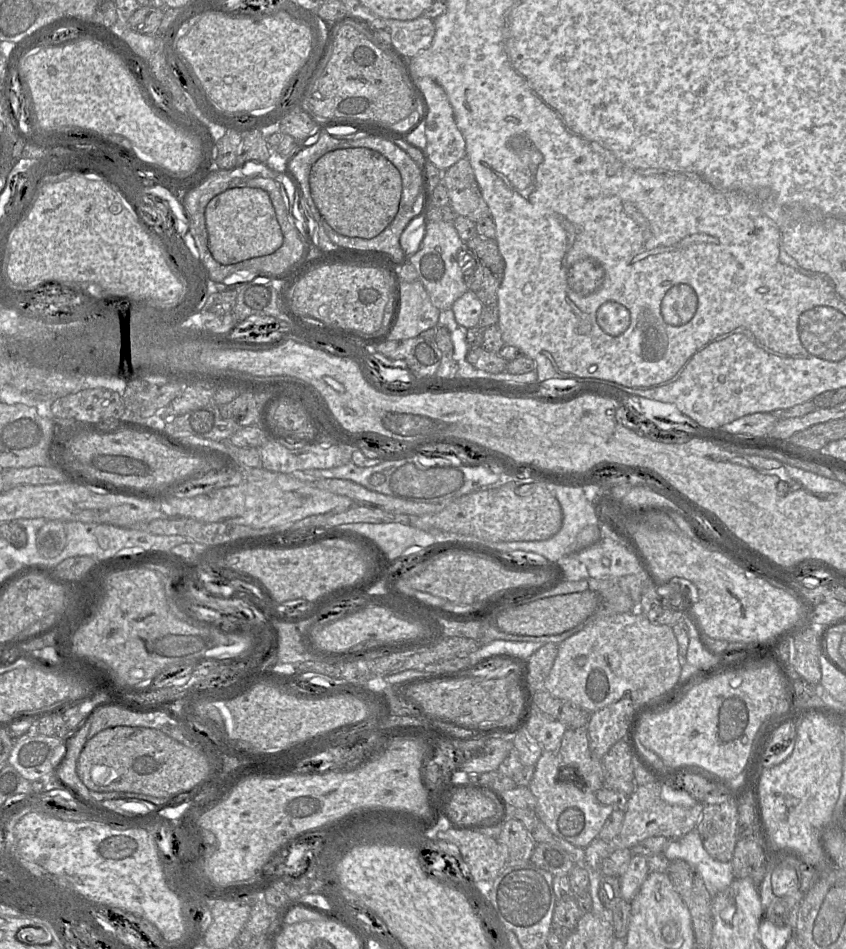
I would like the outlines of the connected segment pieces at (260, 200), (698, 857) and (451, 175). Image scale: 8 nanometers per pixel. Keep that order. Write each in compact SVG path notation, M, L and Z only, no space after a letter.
M232 188L213 197L205 208L208 246L213 258L222 265L239 263L277 251L284 237L277 206L260 188Z
M696 827L678 839L669 839L663 851L669 860L688 862L700 874L712 899L734 880L732 862L720 862L705 850Z
M467 156L443 171L442 183L448 190L450 206L458 216L474 222L490 217Z

